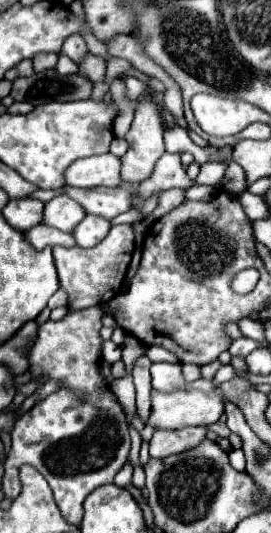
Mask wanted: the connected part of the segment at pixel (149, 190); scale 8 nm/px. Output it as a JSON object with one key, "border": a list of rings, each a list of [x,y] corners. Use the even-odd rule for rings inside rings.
{"border":[[[163,154],[155,164],[153,174],[139,184],[137,192],[143,198],[149,198],[153,192],[163,192],[163,190],[169,190],[169,188],[197,186],[195,180],[187,178],[187,174],[183,174],[183,172],[185,170],[179,162],[179,154]]]}

